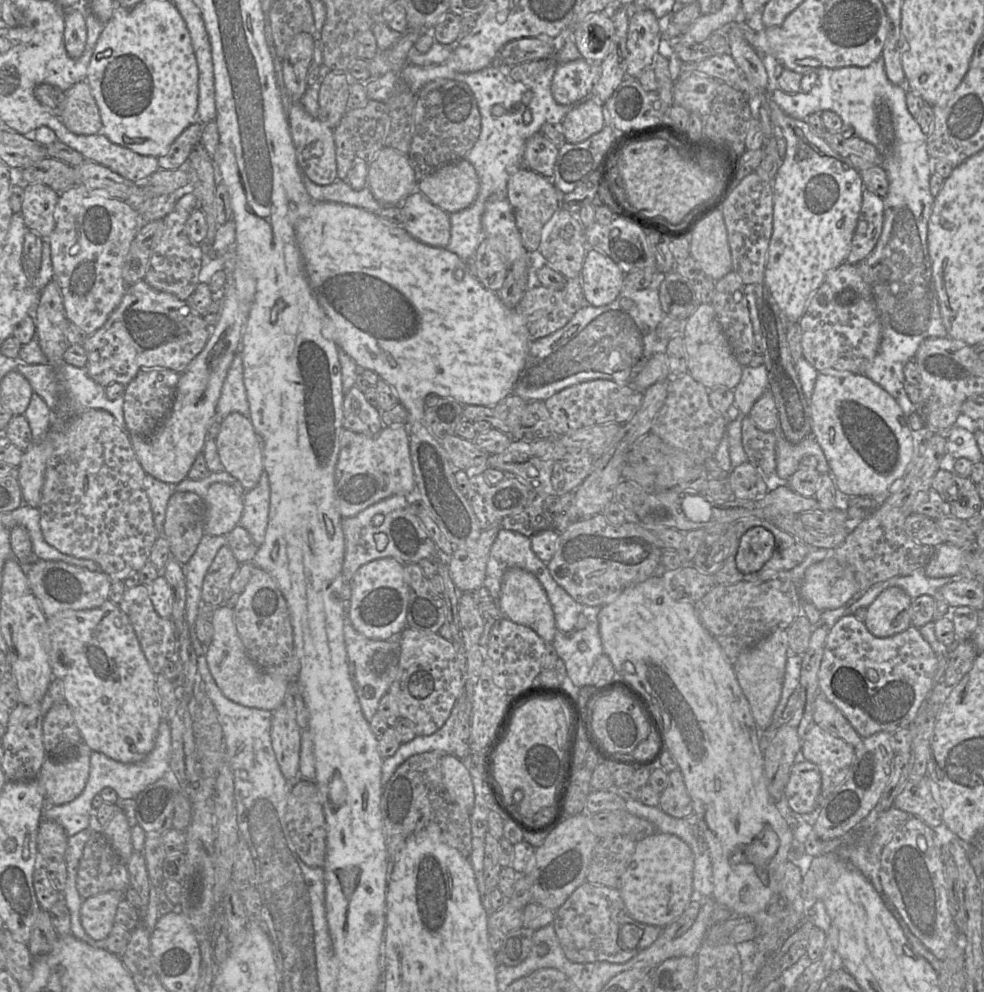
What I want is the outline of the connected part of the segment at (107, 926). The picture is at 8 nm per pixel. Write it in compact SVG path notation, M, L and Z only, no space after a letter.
M111 890L83 899L80 921L85 932L96 941L105 940L115 924L119 903L125 891Z

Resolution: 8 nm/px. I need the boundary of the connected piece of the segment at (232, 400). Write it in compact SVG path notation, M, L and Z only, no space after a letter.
M239 351L229 367L216 406L216 413L220 414L223 418L233 412L238 412L248 418L250 414L243 381L243 360Z

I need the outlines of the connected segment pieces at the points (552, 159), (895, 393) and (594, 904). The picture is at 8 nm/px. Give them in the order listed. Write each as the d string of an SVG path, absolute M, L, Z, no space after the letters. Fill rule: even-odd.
M542 133L531 136L525 146L523 165L536 173L552 178L559 149Z
M880 56L867 67L819 68L817 80L809 92L788 94L778 88L772 92L771 99L788 116L797 120L807 120L811 114L823 111L835 112L842 119L845 129L852 129L856 136L871 143L882 157L881 167L885 170L889 181L888 193L883 199L883 229L873 251L857 264L863 279L871 287L881 326L878 352L864 375L888 392L899 404L904 415L909 417L916 412L916 405L909 400L905 391L904 366L910 360L914 360L924 340L946 338L948 334L941 318L927 246L928 223L935 198L930 192L929 184L930 177L934 174L933 160L927 152L927 136L923 134L918 122L907 109L907 91L905 81L903 85L894 85L890 82Z
M586 881L555 911L553 925L565 956L574 963L626 963L652 945L663 929L640 923L632 918L618 889L594 885ZM624 924L635 925L643 931L643 936L635 949L624 950L618 945L618 931Z

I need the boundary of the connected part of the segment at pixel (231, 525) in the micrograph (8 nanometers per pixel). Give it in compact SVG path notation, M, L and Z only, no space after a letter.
M224 482L213 483L208 488L204 501L205 533L227 535L240 524L244 509L243 497L232 485Z

